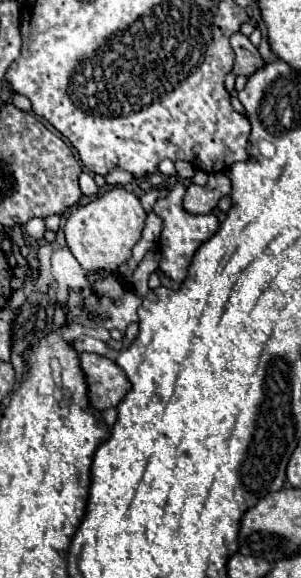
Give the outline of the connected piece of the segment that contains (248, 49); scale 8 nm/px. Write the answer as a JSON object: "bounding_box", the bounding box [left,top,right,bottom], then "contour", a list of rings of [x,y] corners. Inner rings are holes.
{"bounding_box":[231,33,265,77],"contour":[[[235,33],[231,37],[231,47],[235,51],[235,67],[233,67],[235,75],[251,77],[257,69],[265,67],[265,61],[259,55],[257,47],[243,33]]]}

